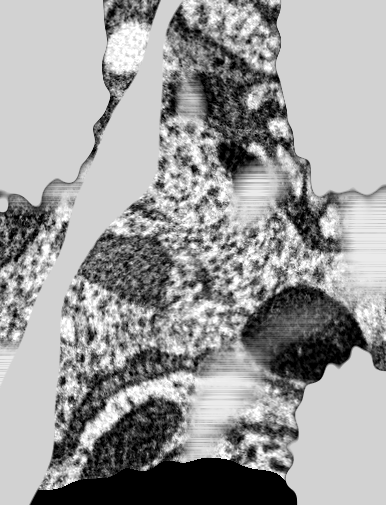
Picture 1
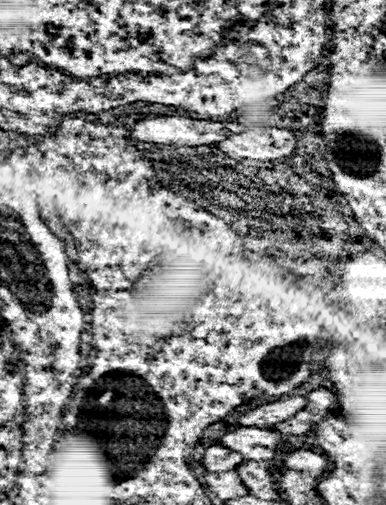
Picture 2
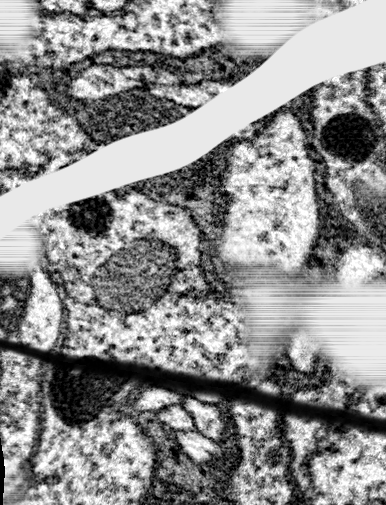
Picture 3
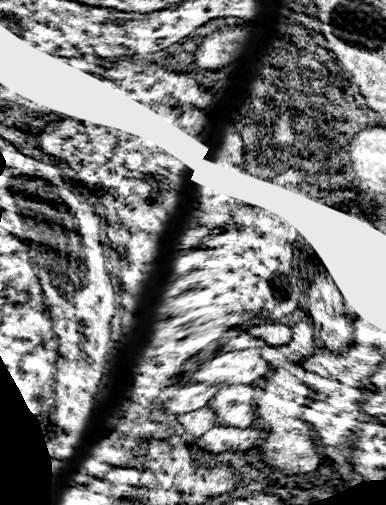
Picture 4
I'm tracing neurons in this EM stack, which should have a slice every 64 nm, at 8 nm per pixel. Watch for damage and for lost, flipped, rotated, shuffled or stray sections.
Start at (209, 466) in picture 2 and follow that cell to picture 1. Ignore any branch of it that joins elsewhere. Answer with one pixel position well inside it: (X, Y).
(330, 225)

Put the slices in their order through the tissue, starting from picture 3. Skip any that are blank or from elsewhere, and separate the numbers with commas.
3, 4, 2, 1

